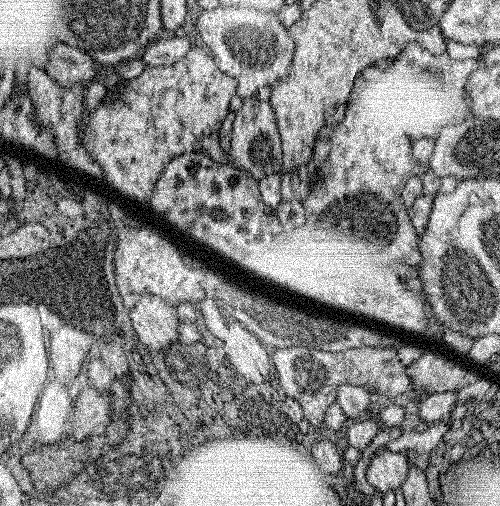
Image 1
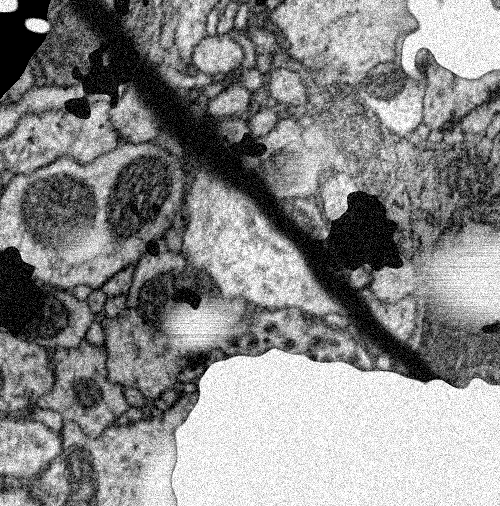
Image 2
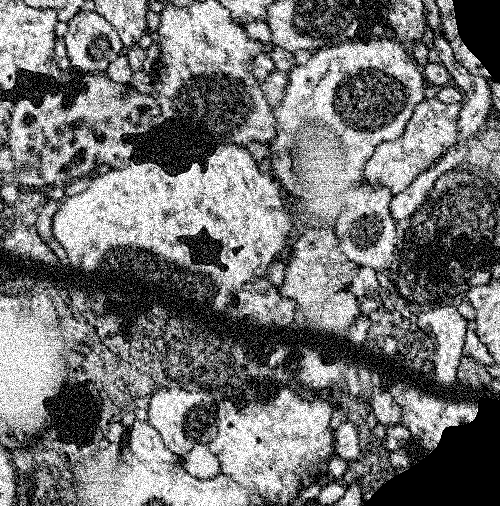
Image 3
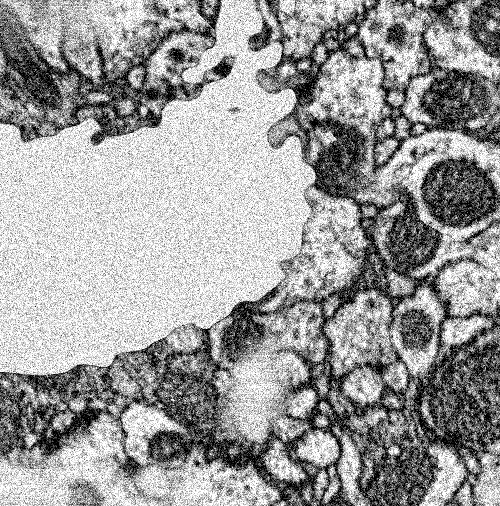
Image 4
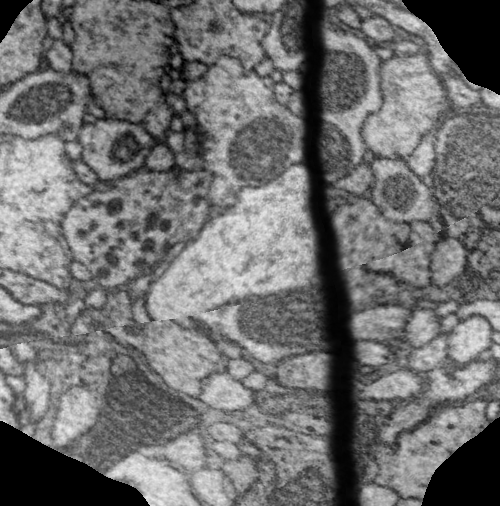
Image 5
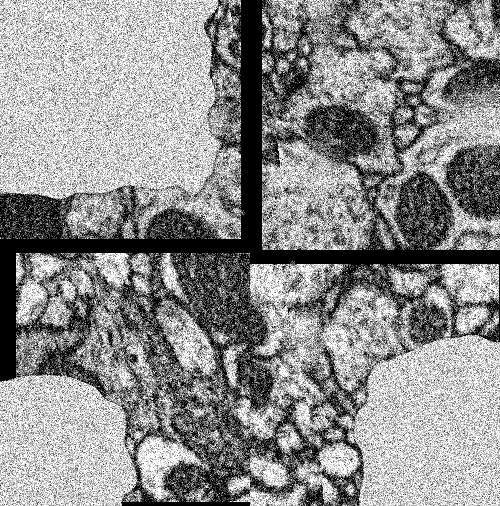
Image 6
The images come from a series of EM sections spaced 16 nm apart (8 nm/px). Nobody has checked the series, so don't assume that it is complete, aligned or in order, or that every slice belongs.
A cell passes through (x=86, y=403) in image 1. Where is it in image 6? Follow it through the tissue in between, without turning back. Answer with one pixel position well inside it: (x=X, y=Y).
(x=59, y=312)

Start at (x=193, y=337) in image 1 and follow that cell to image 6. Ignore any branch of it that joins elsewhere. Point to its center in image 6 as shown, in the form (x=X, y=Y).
(x=141, y=285)

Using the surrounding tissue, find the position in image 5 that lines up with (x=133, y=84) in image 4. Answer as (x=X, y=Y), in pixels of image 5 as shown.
(x=85, y=277)

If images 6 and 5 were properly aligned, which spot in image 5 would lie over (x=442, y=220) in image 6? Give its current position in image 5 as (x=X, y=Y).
(x=336, y=135)

